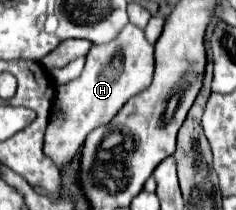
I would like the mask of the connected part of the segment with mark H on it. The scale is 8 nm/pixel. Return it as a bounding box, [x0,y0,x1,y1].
[43,24,153,172]

